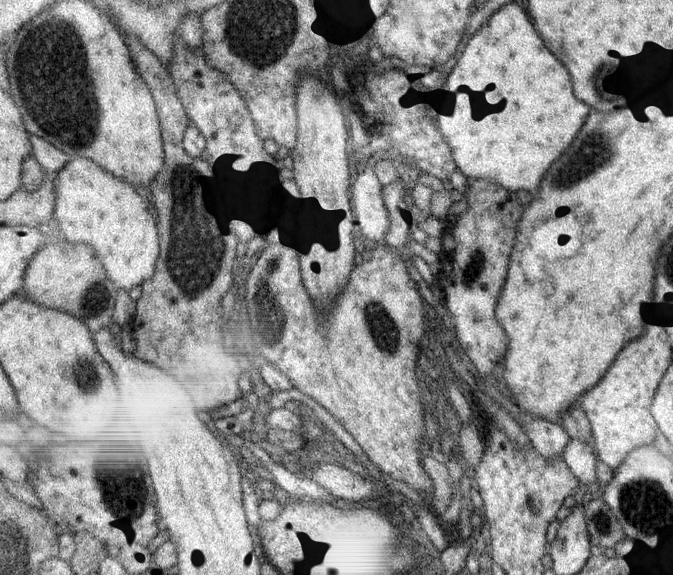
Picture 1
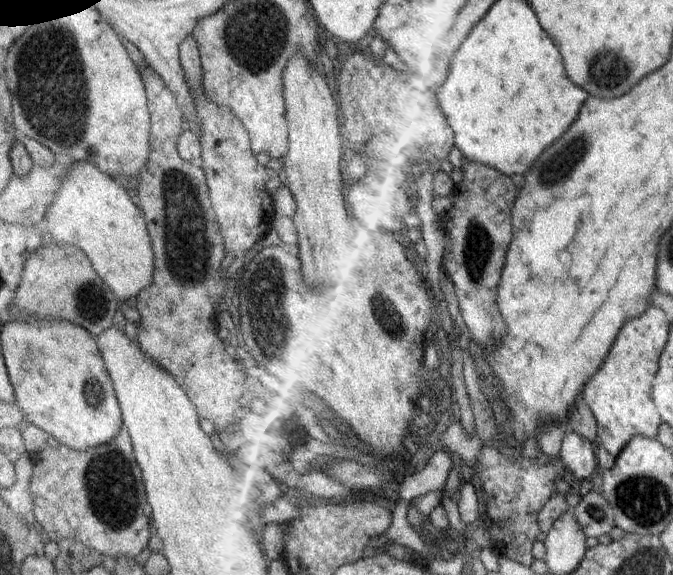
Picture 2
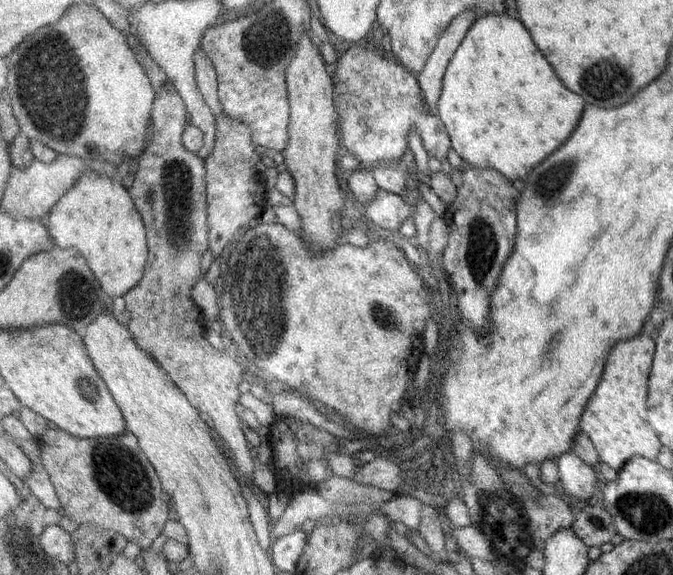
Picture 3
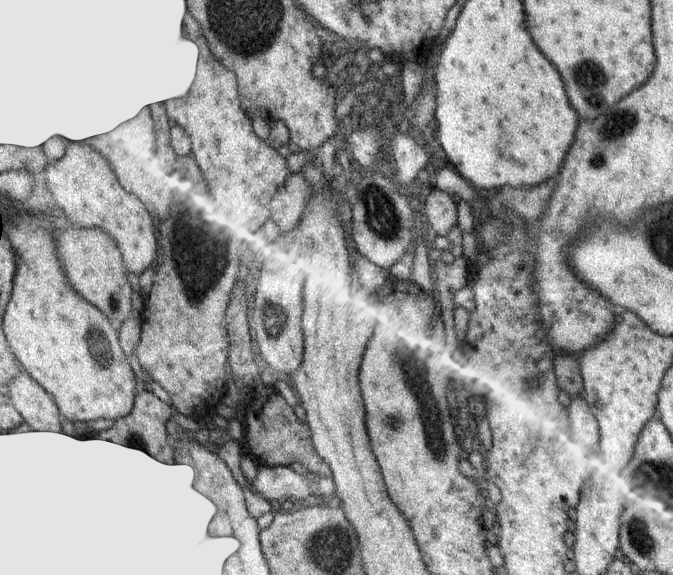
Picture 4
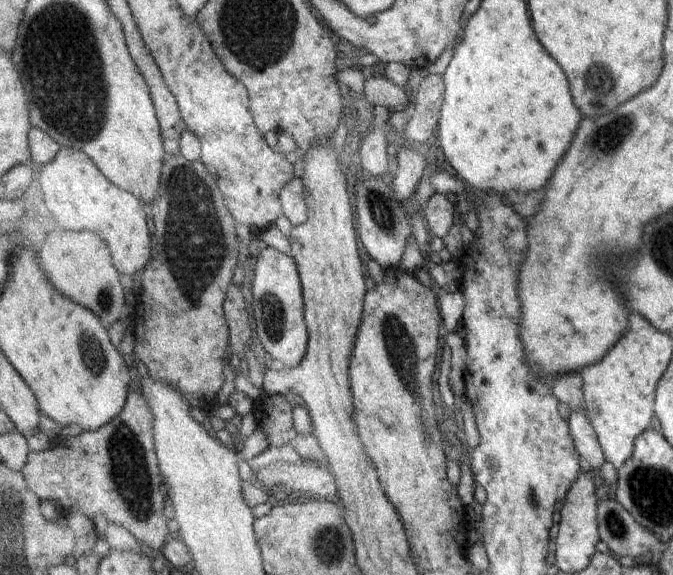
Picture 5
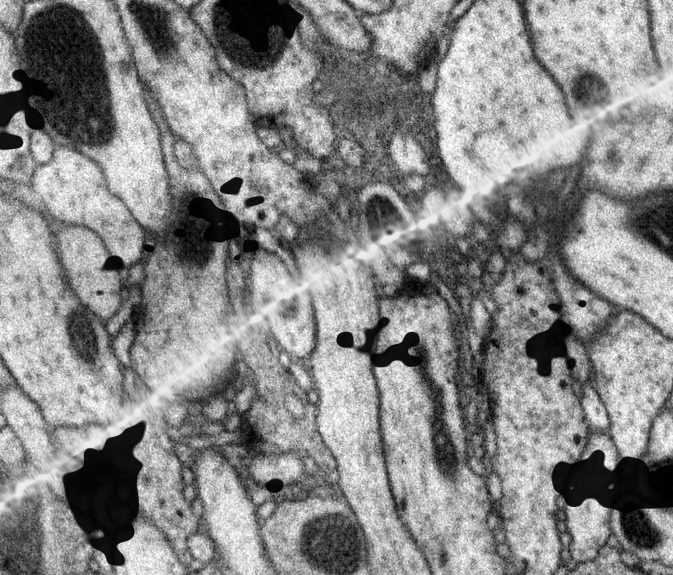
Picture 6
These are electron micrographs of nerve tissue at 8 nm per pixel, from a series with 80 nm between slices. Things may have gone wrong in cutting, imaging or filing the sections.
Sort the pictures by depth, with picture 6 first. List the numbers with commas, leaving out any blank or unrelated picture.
6, 4, 5, 1, 2, 3

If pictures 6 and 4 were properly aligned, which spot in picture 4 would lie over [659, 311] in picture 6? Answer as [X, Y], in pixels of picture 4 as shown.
[651, 312]

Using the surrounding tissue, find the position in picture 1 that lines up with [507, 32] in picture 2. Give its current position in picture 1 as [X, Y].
[508, 48]

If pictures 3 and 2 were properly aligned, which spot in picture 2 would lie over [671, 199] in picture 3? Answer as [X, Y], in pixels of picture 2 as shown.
[666, 196]

